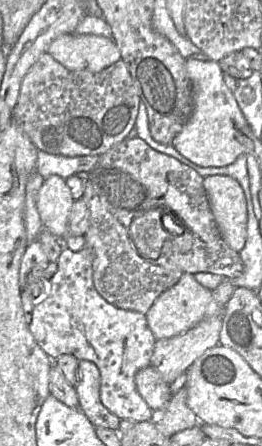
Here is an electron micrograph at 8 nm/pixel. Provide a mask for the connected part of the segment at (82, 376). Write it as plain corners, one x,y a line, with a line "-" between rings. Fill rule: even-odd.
79,360
79,379
76,386
78,408
95,427
118,430
121,419
103,405
100,382
98,367
91,361

